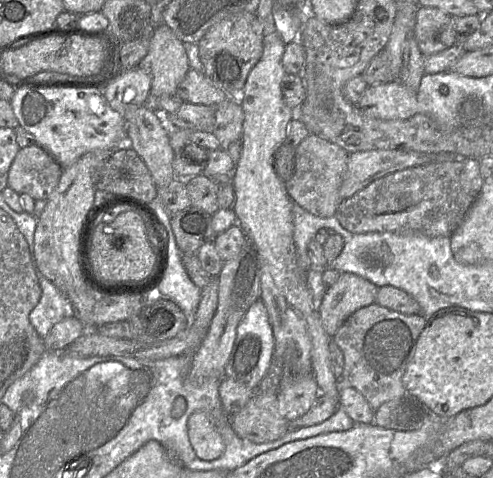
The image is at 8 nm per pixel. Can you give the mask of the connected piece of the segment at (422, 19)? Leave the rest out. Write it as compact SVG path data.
M419 7L414 29L416 41L424 56L444 51L455 45L459 39L452 26L452 16L435 7Z

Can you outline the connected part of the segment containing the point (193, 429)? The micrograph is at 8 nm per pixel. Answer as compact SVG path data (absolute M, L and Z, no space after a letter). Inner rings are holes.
M201 411L193 413L187 428L190 443L199 458L210 461L223 455L225 443L209 414Z

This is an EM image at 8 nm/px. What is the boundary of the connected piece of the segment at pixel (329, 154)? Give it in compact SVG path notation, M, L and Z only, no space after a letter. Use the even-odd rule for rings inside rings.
M310 133L296 147L295 170L285 183L293 203L319 217L335 216L342 202L340 187L347 171L349 155L340 146Z

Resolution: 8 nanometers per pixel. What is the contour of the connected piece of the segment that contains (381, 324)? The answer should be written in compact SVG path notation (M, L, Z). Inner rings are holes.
M377 303L355 311L332 337L344 356L340 383L359 391L374 411L387 401L406 398L402 377L426 323L421 314L400 313Z

